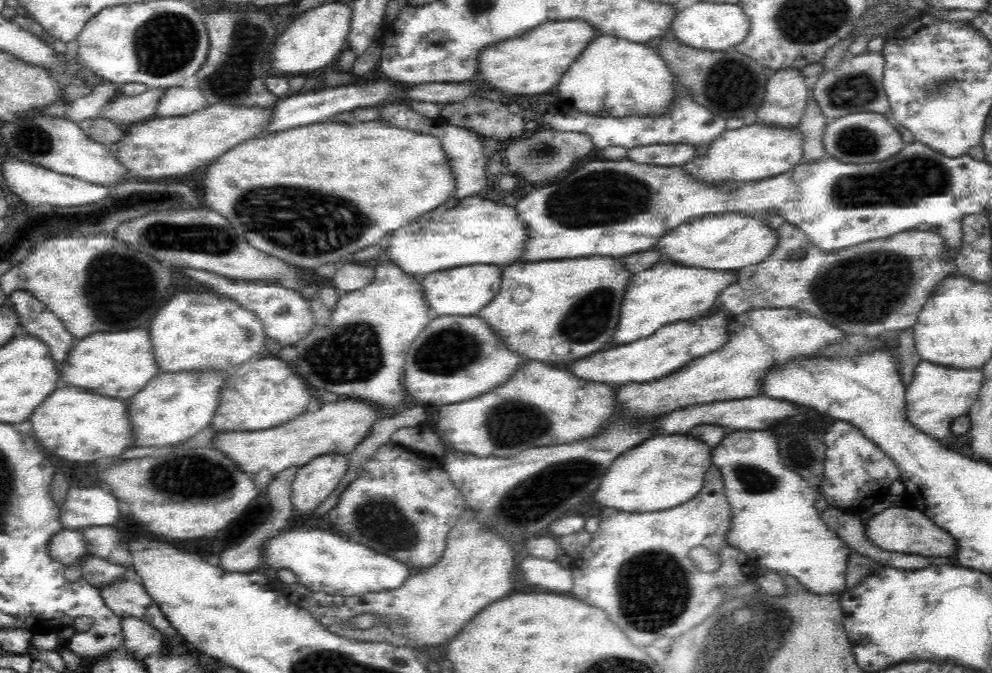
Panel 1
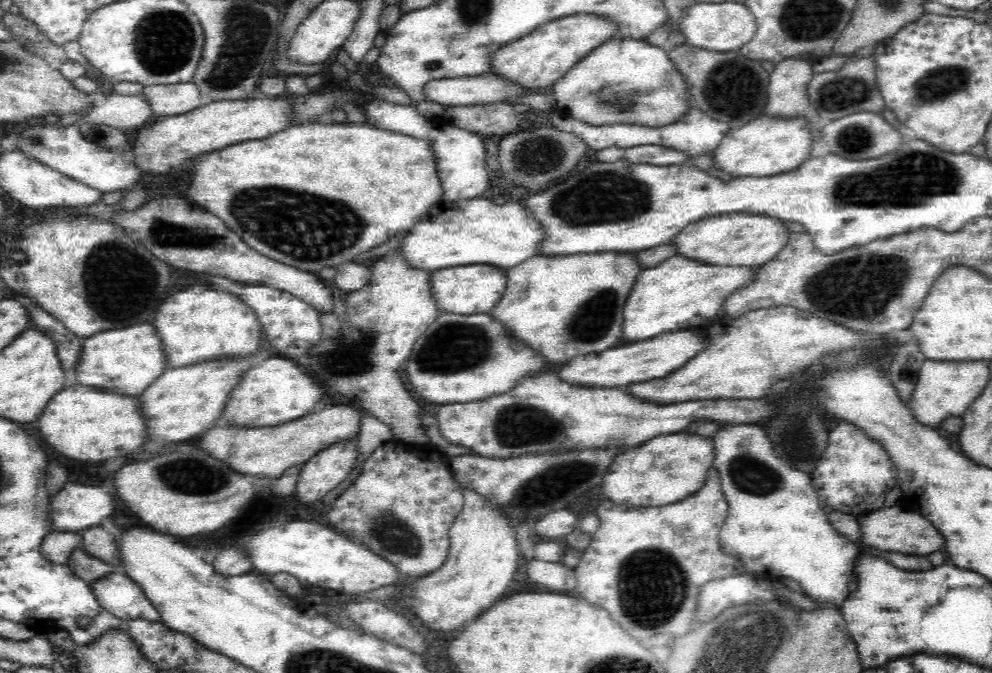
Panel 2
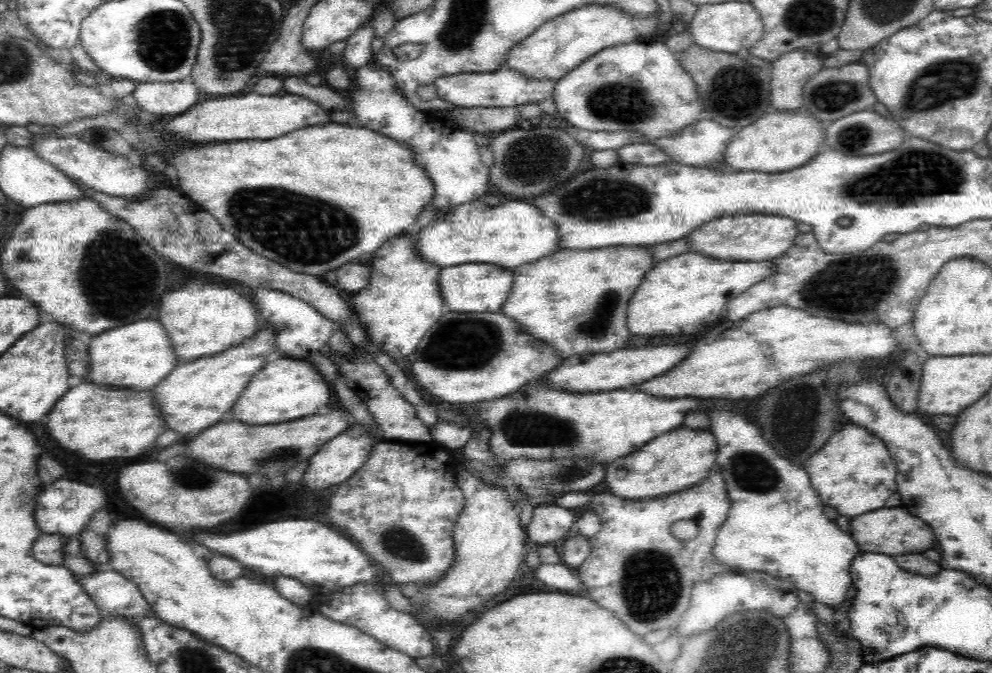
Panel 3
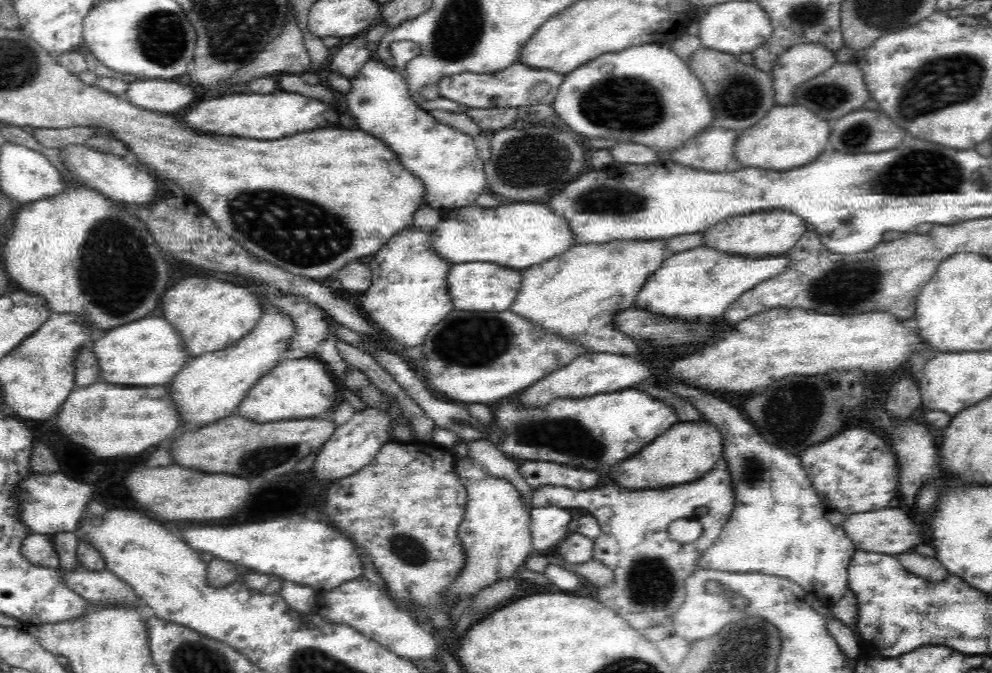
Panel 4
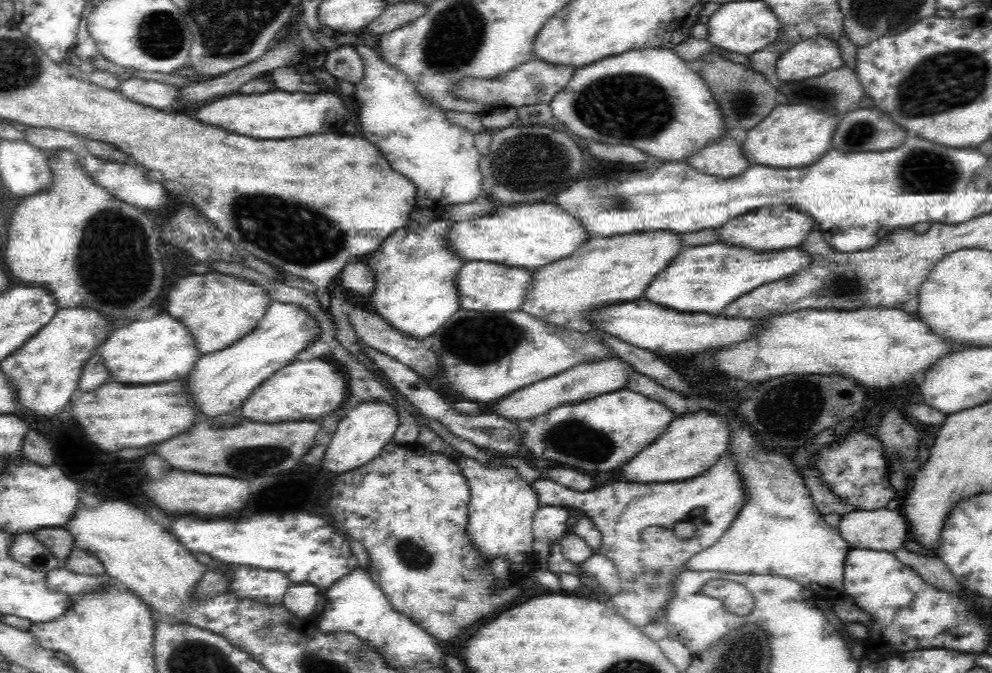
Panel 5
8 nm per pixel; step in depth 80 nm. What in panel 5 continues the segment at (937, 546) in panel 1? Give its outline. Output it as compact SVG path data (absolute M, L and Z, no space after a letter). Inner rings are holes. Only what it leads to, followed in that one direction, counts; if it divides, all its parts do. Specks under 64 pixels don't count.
M900 509L859 510L845 514L837 530L849 548L883 550L893 553L908 536L908 526Z

